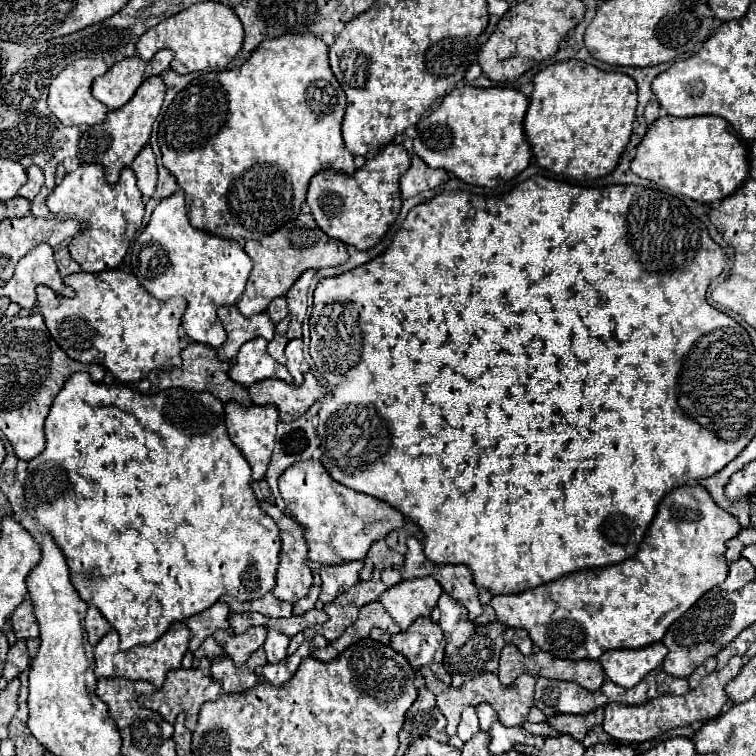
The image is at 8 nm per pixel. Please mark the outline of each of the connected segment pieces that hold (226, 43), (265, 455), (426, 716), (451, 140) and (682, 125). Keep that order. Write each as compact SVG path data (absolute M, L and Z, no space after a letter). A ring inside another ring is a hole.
M201 2L149 28L137 42L137 54L143 60L149 60L161 48L169 48L175 52L171 68L177 74L189 74L209 66L223 68L241 50L241 44L243 44L243 24L235 16L235 12L221 2Z
M227 402L225 404L225 424L227 424L227 432L233 440L233 444L243 452L243 456L247 458L251 470L253 470L253 480L263 480L269 460L271 460L271 452L273 452L273 444L275 444L275 428L279 422L279 412L275 406L249 406L243 408L237 402Z
M421 686L417 692L419 696L407 710L405 724L401 728L401 742L413 744L413 740L417 740L419 736L431 736L437 742L447 742L445 734L447 720L437 708L435 696L425 686Z
M455 88L437 110L417 122L413 152L431 168L453 172L473 186L496 189L521 174L531 162L531 148L523 134L527 104L523 92L513 88Z
M663 116L649 126L647 134L637 146L637 156L631 160L631 170L639 178L667 186L669 190L683 194L695 202L713 204L733 194L749 176L747 146L723 118Z

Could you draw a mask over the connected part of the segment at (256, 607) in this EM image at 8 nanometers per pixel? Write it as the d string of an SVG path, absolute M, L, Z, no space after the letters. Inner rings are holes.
M267 592L263 598L255 600L255 602L237 602L231 596L223 596L223 602L229 604L231 612L259 612L267 618L289 618L291 616L291 604L285 604L281 600L277 600L271 592Z

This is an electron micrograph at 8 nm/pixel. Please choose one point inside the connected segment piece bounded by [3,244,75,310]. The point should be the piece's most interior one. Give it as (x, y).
(37, 267)

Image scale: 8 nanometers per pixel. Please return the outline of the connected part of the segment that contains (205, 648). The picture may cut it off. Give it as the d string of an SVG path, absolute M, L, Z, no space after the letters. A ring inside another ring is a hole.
M207 638L201 646L201 656L207 656L209 660L217 660L223 654L223 648L215 642L215 638Z

